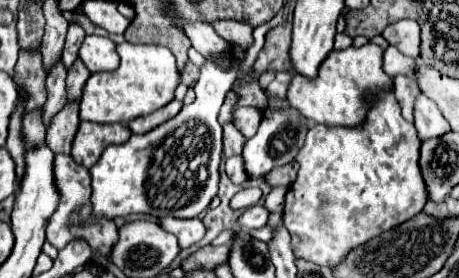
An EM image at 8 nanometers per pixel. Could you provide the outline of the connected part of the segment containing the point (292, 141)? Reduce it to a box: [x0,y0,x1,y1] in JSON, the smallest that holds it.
[242,109,308,179]

